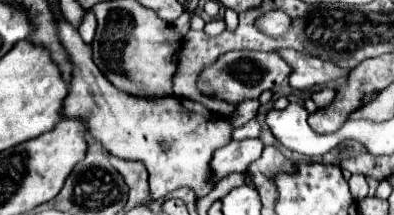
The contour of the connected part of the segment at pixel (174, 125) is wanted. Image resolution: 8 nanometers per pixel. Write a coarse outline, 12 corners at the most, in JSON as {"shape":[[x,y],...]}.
{"shape":[[58,19],[74,63],[62,119],[142,161],[158,199],[212,189],[232,127],[190,99],[130,97]]}

